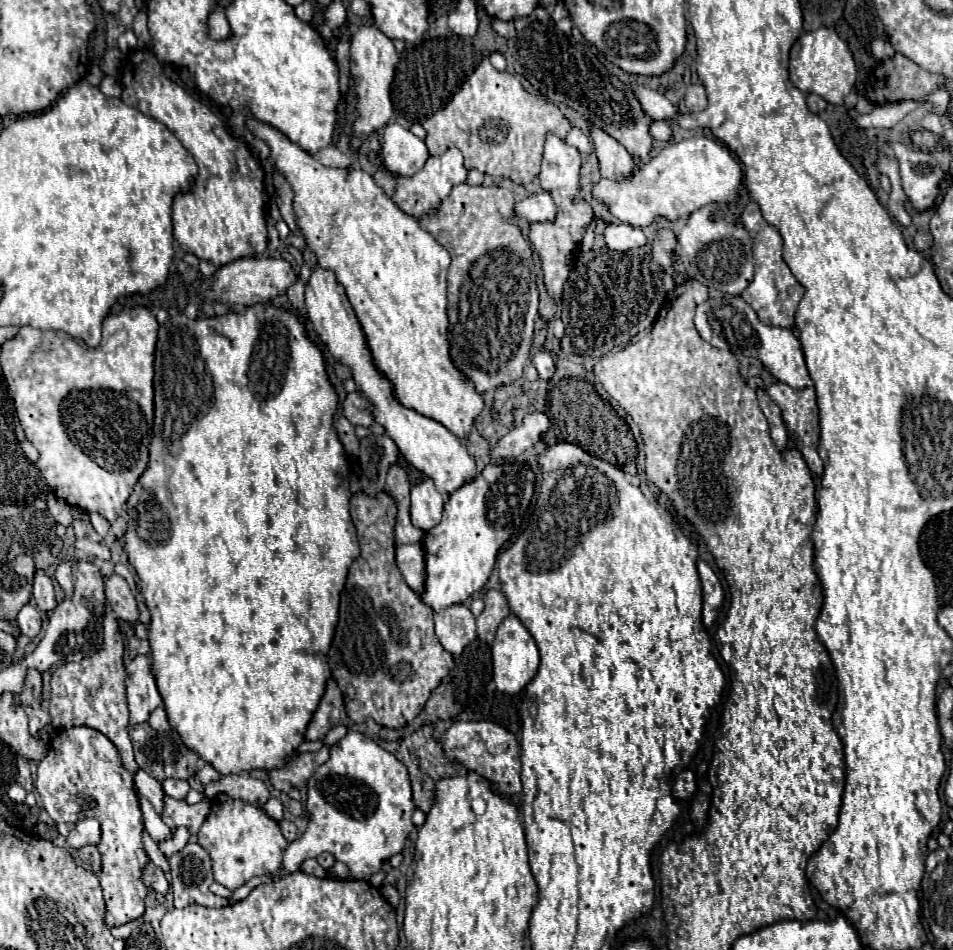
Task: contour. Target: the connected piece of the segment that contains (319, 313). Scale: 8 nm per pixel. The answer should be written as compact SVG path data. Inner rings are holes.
M316 266L312 270L310 284L306 286L306 310L308 310L308 318L310 318L316 334L320 336L320 340L326 346L326 350L334 356L336 362L350 368L352 378L358 386L358 392L366 400L370 400L374 406L374 410L372 410L374 420L380 426L384 426L386 434L396 442L396 446L400 448L404 458L414 468L418 468L420 472L430 476L434 480L436 488L444 496L452 494L462 484L474 480L478 474L474 458L466 452L466 448L458 442L458 438L448 428L444 428L440 422L436 422L428 416L422 416L420 412L406 408L396 400L392 382L376 368L374 358L368 348L368 342L366 342L366 336L362 332L362 326L354 314L354 308L344 292L344 288L336 282L336 278L330 270L322 270L320 266Z

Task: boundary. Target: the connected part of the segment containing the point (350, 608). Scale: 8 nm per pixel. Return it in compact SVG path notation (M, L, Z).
M356 492L350 498L350 516L356 526L358 542L362 554L350 566L348 580L344 592L340 596L340 622L336 626L336 634L328 652L328 664L332 676L336 678L342 694L348 718L352 722L366 722L372 718L380 726L388 728L404 728L408 722L416 718L416 714L424 708L432 690L440 684L440 680L452 670L454 660L446 658L446 650L440 646L434 634L434 612L428 604L424 604L404 582L396 560L394 560L394 522L396 522L396 502L388 492L378 492L376 496L368 496L364 492Z

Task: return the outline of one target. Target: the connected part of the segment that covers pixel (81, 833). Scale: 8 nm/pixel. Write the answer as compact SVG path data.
M82 820L66 836L66 844L72 846L72 848L82 848L86 844L98 844L98 842L100 842L100 824L98 824L98 820Z

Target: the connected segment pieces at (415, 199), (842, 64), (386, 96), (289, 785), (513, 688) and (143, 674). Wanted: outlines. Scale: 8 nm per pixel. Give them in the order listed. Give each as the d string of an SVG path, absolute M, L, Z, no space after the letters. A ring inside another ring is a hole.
M448 148L444 154L440 156L430 156L424 164L424 168L420 172L416 172L414 176L400 176L390 172L396 180L396 192L394 192L394 202L398 204L398 208L410 216L420 216L426 212L436 210L436 206L440 204L442 198L446 198L452 190L452 186L466 182L466 174L468 170L464 168L464 156L460 150L456 148Z
M818 28L816 32L804 32L790 50L790 80L796 88L800 88L806 94L818 94L830 104L844 104L844 98L850 94L850 90L856 84L856 64L846 42L832 30L832 28Z
M360 26L358 32L352 36L350 42L350 72L356 82L356 94L358 94L358 120L354 124L354 140L352 148L362 146L360 134L370 134L382 126L392 116L392 102L390 102L390 84L394 78L394 70L398 64L398 52L392 44L392 40L376 26Z
M324 746L318 752L298 754L292 760L288 760L288 764L284 768L270 770L268 774L270 774L272 786L282 792L290 792L292 788L306 786L308 778L316 772L316 768L328 760L328 752L330 752L330 746Z
M510 614L496 630L496 640L492 644L492 664L494 664L494 682L500 692L520 692L538 672L540 654L532 634L522 626L522 622Z
M136 656L126 666L128 678L126 678L126 698L130 708L130 724L142 724L148 720L150 712L158 706L162 706L162 698L158 694L152 666L148 656Z

